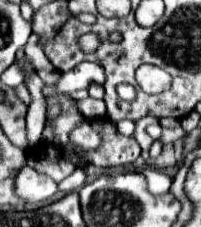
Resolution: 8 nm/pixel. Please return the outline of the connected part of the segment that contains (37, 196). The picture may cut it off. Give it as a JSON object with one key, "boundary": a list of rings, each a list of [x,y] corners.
{"boundary":[[[22,166],[16,176],[16,194],[26,198],[28,202],[46,202],[58,192],[58,184],[46,176],[36,172],[30,166]]]}

